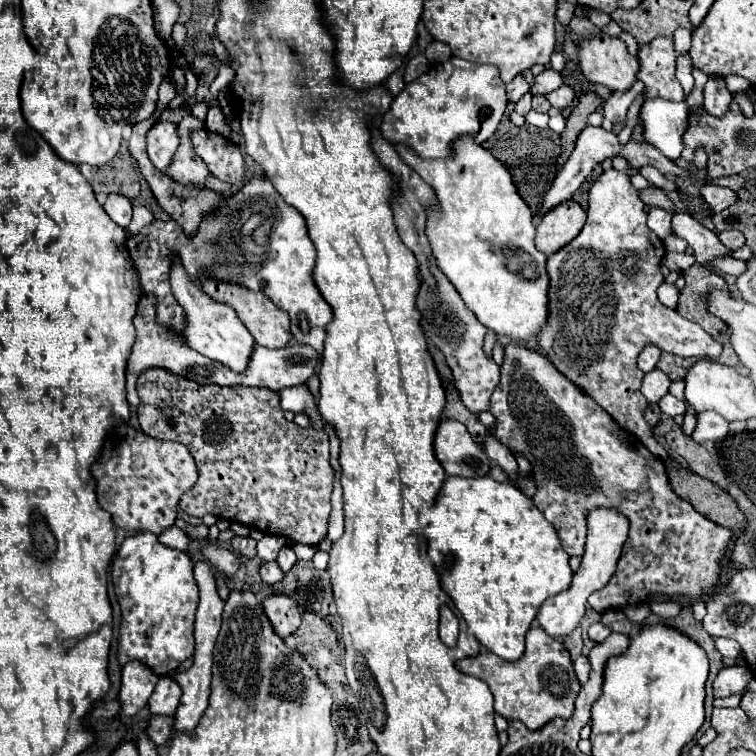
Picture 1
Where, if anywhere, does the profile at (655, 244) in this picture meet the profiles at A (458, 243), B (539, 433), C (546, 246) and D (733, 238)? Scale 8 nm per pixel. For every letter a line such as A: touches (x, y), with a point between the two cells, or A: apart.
A: touches (548, 297)
B: touches (599, 405)
C: touches (574, 237)
D: apart

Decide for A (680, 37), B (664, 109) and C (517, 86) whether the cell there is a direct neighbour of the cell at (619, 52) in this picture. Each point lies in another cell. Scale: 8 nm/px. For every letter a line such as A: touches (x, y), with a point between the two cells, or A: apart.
A: apart
B: apart
C: apart

